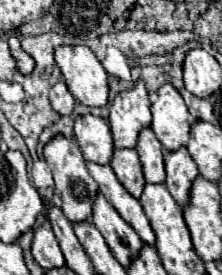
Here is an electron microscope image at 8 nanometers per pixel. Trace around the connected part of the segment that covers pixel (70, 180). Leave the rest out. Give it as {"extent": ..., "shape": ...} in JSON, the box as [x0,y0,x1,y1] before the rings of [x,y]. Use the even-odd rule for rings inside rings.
{"extent":[44,136,98,224],"shape":[[[56,136],[54,140],[50,140],[50,144],[44,146],[44,158],[54,174],[54,194],[60,196],[62,200],[62,206],[60,210],[64,212],[64,216],[72,222],[72,224],[78,224],[78,222],[84,222],[92,216],[92,204],[96,200],[96,194],[98,194],[98,184],[96,180],[88,174],[88,168],[86,168],[86,162],[82,158],[82,152],[78,148],[78,144],[70,138],[64,138],[64,136]]]}

